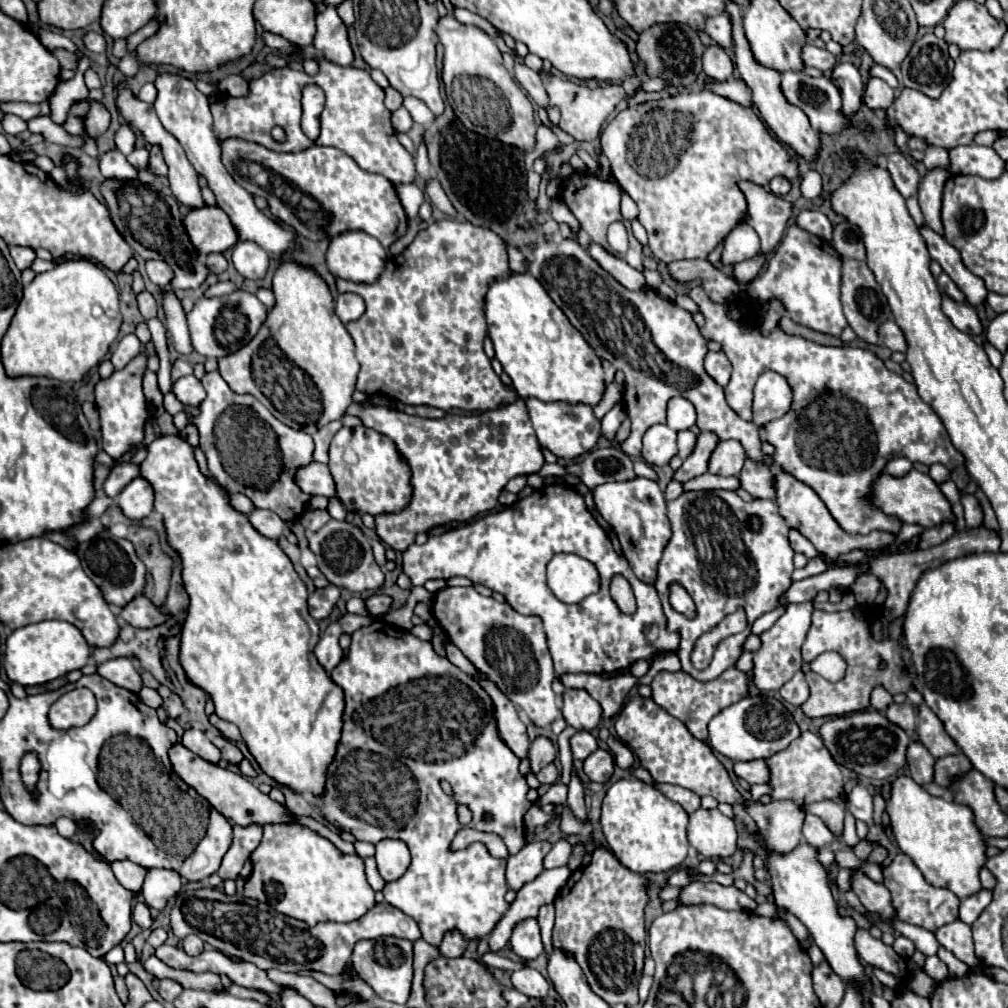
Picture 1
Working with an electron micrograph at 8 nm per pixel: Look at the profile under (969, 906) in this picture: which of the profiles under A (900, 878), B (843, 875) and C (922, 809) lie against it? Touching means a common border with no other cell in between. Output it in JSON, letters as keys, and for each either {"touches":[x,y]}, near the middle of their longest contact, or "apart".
{"A":{"touches":[958,908]},"B":"apart","C":{"touches":[971,894]}}

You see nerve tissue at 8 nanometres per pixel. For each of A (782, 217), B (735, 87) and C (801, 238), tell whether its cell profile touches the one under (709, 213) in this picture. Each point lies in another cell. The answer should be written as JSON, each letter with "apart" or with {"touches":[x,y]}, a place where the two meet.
{"A":{"touches":[743,192]},"B":{"touches":[723,97]},"C":"apart"}

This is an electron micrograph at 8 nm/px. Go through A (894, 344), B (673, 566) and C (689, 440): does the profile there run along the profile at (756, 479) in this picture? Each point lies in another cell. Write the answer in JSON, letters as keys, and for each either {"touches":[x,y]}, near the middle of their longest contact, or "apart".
{"A":"apart","B":{"touches":[764,498]},"C":"apart"}

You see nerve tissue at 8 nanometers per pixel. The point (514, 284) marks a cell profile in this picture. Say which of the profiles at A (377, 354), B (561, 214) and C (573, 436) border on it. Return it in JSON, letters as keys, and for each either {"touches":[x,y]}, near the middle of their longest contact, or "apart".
{"A":{"touches":[483,301]},"B":"apart","C":{"touches":[559,402]}}

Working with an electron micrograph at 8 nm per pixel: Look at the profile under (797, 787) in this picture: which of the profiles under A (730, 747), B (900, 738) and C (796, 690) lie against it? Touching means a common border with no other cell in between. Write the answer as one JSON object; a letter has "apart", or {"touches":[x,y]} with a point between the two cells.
{"A":{"touches":[784,747]},"B":{"touches":[827,749]},"C":"apart"}

